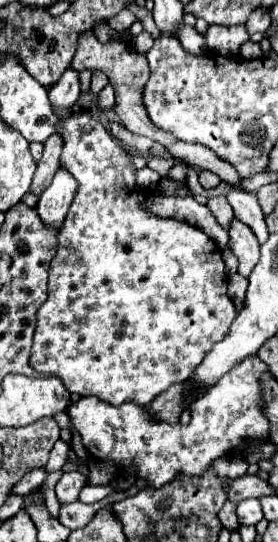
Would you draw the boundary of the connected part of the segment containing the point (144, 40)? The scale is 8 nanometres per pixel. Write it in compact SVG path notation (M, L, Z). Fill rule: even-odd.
M145 30L139 34L139 42L133 42L133 48L137 48L139 54L147 54L151 50L151 46L153 46L153 38Z

